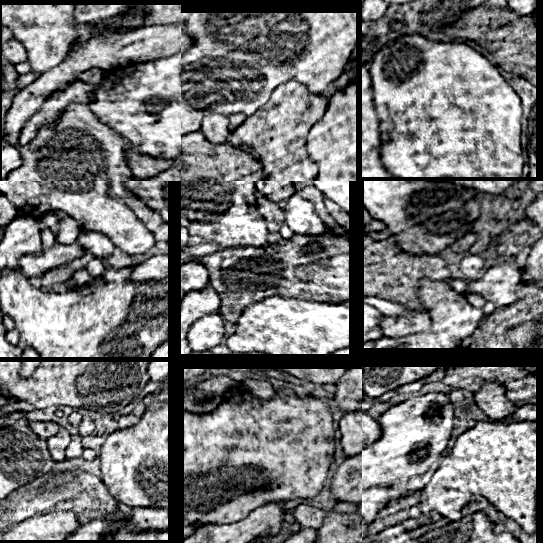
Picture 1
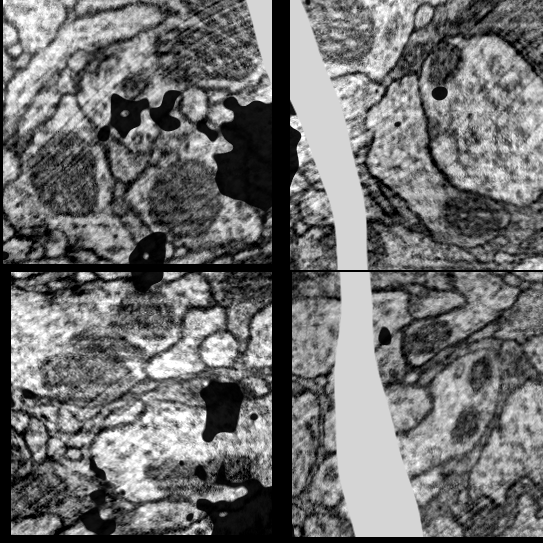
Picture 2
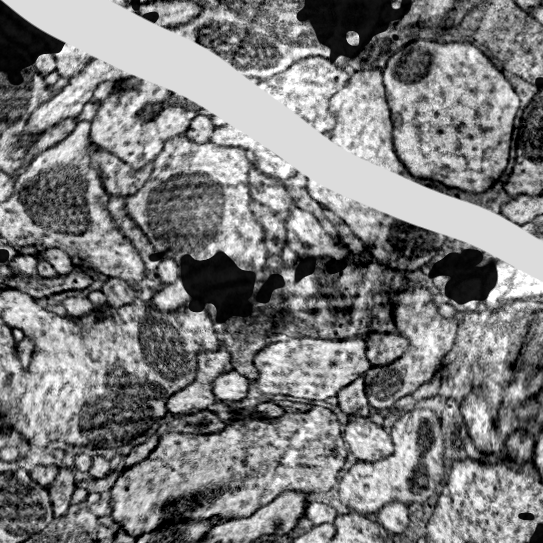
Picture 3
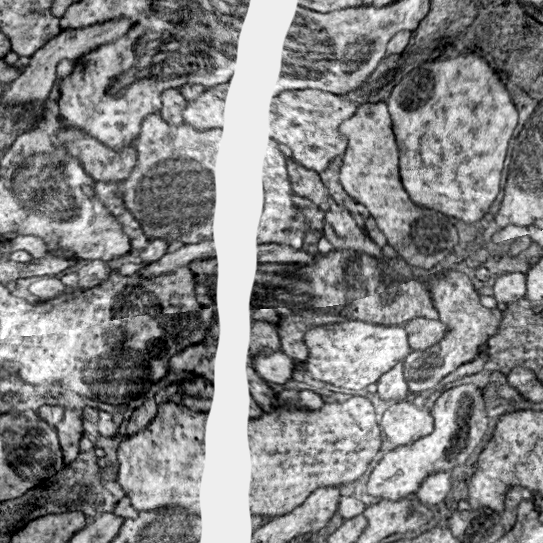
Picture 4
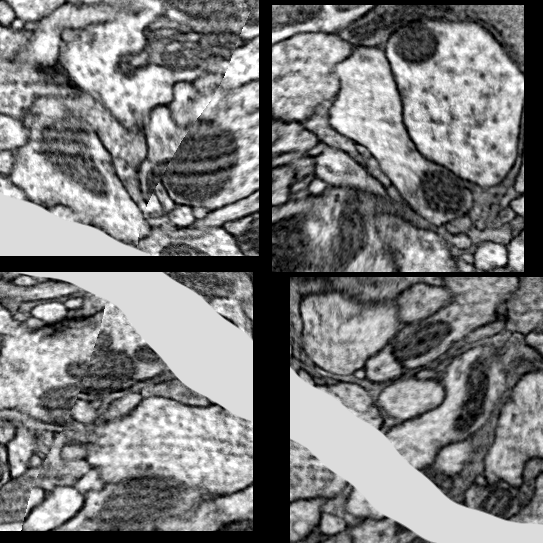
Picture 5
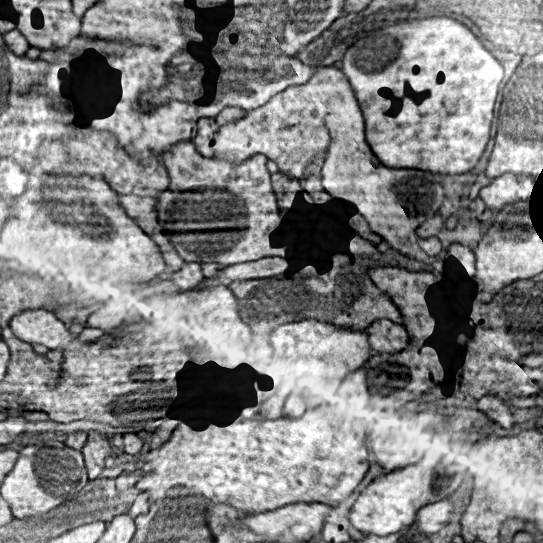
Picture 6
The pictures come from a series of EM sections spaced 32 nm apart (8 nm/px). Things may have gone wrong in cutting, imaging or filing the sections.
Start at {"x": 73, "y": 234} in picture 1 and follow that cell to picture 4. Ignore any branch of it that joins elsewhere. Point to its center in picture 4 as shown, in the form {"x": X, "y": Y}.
{"x": 37, "y": 247}

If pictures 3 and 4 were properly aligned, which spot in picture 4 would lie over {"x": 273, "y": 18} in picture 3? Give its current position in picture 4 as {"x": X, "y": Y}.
{"x": 210, "y": 26}

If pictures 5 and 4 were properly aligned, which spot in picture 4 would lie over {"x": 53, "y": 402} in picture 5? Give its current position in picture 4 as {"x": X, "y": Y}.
{"x": 94, "y": 375}

